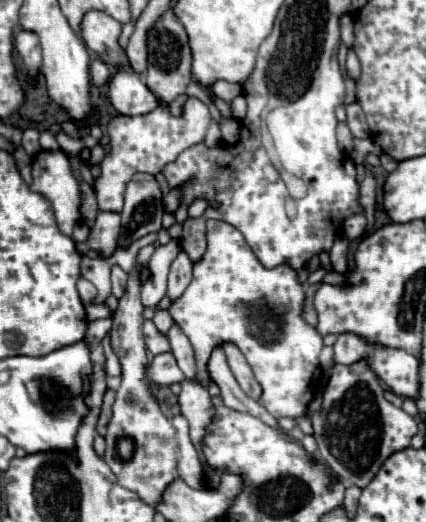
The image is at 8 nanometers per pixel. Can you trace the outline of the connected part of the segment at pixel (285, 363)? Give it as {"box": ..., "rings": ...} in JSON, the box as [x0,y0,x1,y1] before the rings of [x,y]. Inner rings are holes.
{"box":[168,219,324,423],"rings":[[[208,219],[208,223],[206,223],[206,239],[208,239],[208,249],[206,249],[206,255],[202,257],[202,261],[194,265],[194,279],[192,279],[192,283],[188,285],[188,289],[184,291],[184,295],[182,295],[178,301],[174,301],[174,303],[170,305],[170,309],[168,309],[170,315],[172,315],[172,319],[174,319],[174,323],[180,325],[180,329],[184,331],[184,335],[190,339],[192,347],[194,347],[194,353],[196,353],[196,379],[198,379],[198,383],[204,385],[204,387],[208,387],[208,385],[212,383],[212,381],[210,381],[210,375],[208,375],[208,357],[212,355],[212,349],[222,347],[222,345],[226,345],[226,343],[234,343],[234,345],[244,353],[248,365],[250,365],[252,371],[254,371],[256,381],[262,385],[260,403],[262,403],[268,413],[276,419],[276,423],[278,423],[279,415],[296,415],[296,417],[298,417],[298,415],[306,413],[310,401],[314,399],[314,393],[316,393],[316,389],[318,389],[318,383],[320,383],[320,379],[322,379],[322,369],[320,369],[320,363],[318,363],[318,355],[320,355],[320,351],[322,351],[324,345],[322,345],[322,337],[316,333],[316,329],[310,327],[310,325],[302,319],[302,315],[300,315],[300,313],[302,313],[302,305],[304,305],[304,289],[302,289],[302,285],[298,283],[298,273],[296,273],[294,269],[290,269],[288,265],[280,265],[280,267],[274,267],[274,269],[264,269],[264,267],[260,265],[260,261],[256,259],[256,255],[252,253],[252,249],[248,247],[248,243],[244,241],[242,233],[240,233],[236,227],[232,227],[232,225],[224,223],[224,221]]]}

